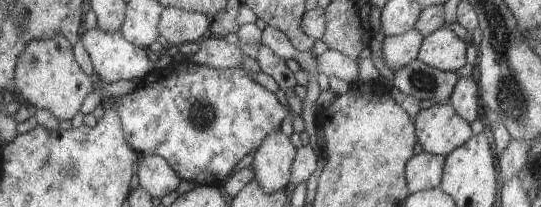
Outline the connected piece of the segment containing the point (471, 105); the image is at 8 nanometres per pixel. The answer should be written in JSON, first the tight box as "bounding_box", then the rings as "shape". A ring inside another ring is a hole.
{"bounding_box":[449,76,479,121],"shape":[[[472,76],[458,77],[449,97],[449,104],[466,118],[475,121],[479,117],[479,86]]]}

